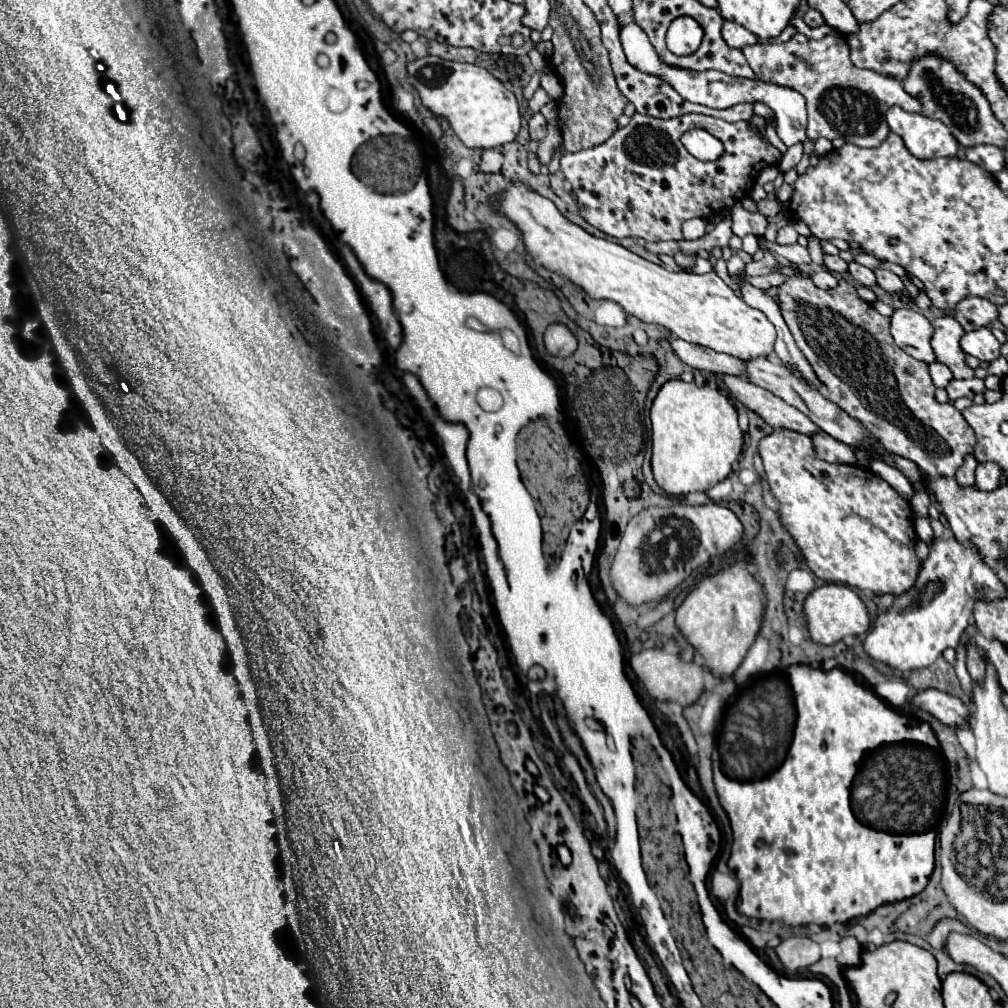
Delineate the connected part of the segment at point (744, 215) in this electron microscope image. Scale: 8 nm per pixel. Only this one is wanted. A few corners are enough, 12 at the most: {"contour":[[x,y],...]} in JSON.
{"contour":[[730,209],[732,231],[738,237],[764,235],[766,217],[746,211]]}

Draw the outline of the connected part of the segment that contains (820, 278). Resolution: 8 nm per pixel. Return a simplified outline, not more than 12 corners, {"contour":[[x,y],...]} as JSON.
{"contour":[[822,269],[812,275],[812,281],[820,289],[838,287],[838,279]]}

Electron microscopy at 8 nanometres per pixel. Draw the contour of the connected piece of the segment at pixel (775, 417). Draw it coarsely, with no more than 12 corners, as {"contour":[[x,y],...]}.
{"contour":[[714,373],[730,395],[768,425],[808,437],[818,427],[746,377]]}

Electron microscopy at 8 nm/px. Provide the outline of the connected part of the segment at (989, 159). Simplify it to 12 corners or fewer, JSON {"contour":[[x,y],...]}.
{"contour":[[994,145],[966,149],[966,159],[988,175],[1004,169],[1004,151]]}

